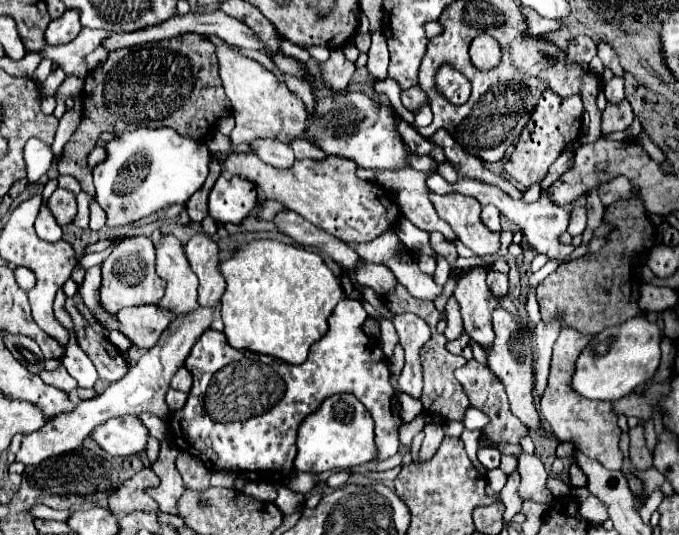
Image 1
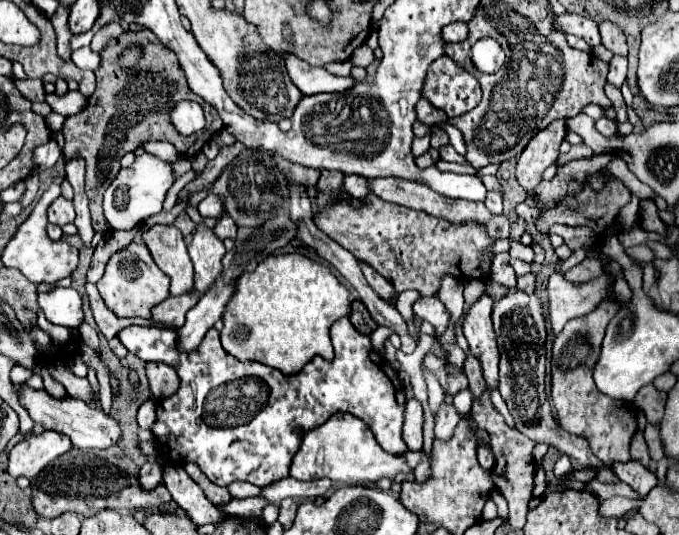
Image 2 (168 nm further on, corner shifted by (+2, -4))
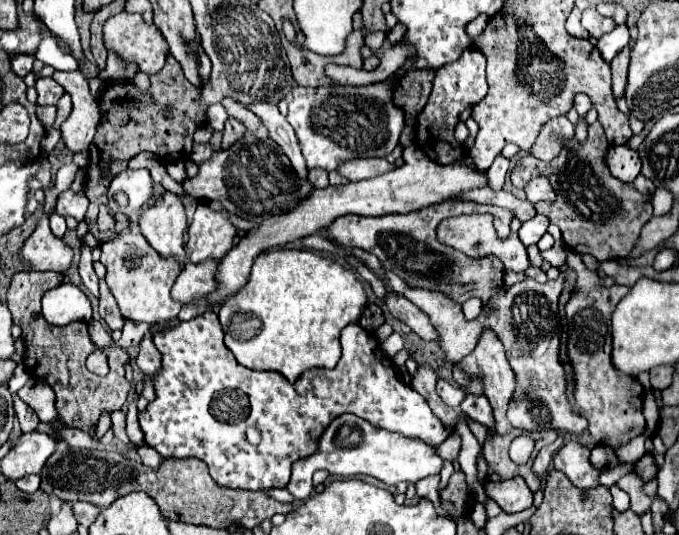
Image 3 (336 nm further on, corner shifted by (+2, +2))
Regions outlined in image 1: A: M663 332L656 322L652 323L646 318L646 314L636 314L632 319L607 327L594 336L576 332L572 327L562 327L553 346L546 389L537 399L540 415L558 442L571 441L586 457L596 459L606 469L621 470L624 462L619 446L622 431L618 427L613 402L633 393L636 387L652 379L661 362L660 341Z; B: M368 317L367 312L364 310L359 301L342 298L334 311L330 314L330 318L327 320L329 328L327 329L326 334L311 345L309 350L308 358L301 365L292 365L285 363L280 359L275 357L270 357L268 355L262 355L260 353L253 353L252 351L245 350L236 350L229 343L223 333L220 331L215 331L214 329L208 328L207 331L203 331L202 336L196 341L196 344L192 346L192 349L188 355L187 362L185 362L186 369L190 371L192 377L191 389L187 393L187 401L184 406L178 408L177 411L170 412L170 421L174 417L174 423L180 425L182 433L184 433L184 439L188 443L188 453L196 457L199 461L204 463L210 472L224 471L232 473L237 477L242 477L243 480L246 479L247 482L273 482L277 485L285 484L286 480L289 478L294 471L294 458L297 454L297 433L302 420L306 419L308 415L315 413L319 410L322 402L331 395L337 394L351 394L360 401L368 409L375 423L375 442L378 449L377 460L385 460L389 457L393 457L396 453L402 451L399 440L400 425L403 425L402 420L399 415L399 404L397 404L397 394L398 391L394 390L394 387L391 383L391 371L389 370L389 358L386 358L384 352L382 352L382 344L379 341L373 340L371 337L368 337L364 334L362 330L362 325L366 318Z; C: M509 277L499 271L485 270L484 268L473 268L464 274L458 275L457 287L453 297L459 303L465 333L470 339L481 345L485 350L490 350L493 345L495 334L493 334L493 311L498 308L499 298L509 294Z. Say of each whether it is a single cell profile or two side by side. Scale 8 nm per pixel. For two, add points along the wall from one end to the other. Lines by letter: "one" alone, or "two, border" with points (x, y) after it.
A: two, border (593, 336), (579, 352), (575, 360), (571, 387), (586, 398), (612, 402)
B: one
C: two, border (487, 270), (485, 283), (489, 290), (498, 298)

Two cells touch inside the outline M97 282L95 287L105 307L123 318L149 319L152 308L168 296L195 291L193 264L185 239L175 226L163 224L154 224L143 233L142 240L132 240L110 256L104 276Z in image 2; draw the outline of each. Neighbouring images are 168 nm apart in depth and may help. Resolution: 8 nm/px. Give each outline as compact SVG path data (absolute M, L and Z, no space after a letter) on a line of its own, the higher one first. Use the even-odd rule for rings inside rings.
M154 224L143 233L142 240L160 271L170 278L170 296L195 291L193 264L180 230L171 225Z
M132 240L110 256L104 276L97 282L95 287L98 288L105 307L123 318L149 319L152 308L170 296L170 278L160 271L143 240Z

